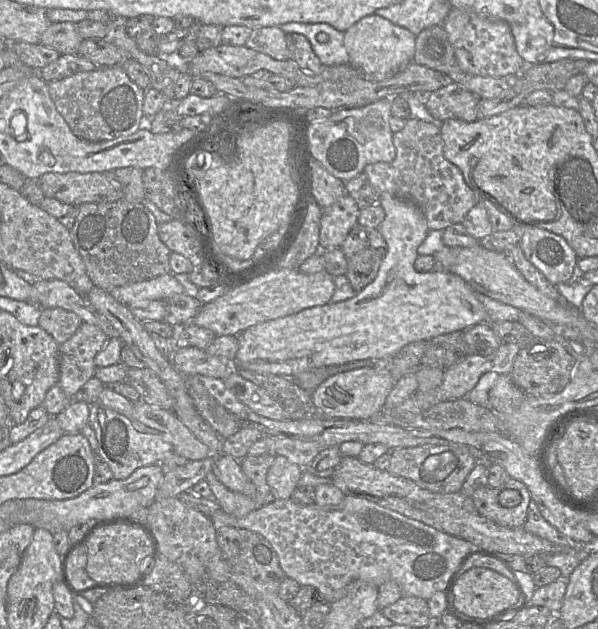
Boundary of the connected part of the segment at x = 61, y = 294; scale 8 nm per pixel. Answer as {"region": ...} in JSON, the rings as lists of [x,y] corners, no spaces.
{"region":[[[37,280],[33,287],[38,293],[40,308],[62,308],[75,313],[83,323],[92,324],[101,328],[109,338],[118,336],[118,333],[109,321],[98,313],[75,288],[61,280]]]}

